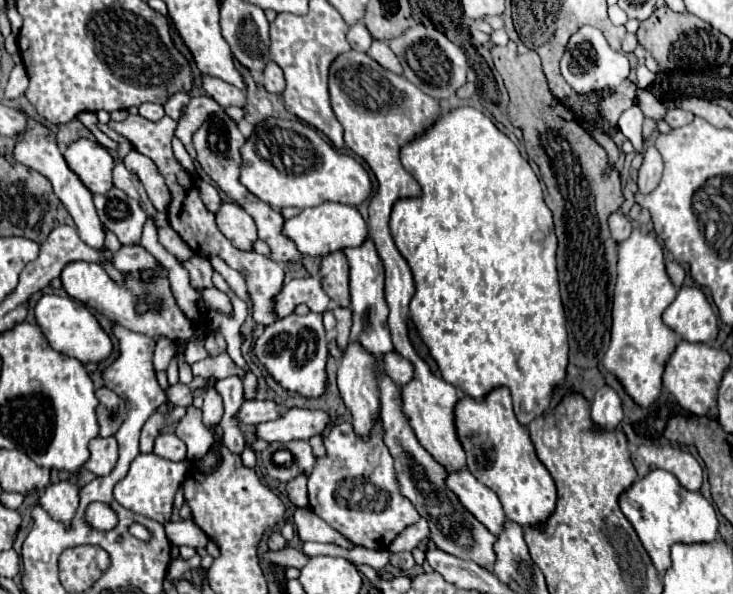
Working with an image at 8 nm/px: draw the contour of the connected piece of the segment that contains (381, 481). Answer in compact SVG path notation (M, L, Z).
M379 421L369 441L357 439L351 423L333 425L325 437L327 455L317 459L307 481L309 507L313 513L347 537L353 545L367 549L387 549L405 527L421 519L415 507L399 495L393 457L381 437L383 429Z

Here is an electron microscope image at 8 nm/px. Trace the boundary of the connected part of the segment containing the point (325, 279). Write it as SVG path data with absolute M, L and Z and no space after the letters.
M343 251L329 253L321 261L321 285L331 301L339 307L349 307L349 261Z

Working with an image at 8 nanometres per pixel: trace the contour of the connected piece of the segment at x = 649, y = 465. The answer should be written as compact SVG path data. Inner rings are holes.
M641 445L633 455L631 461L639 473L639 479L645 477L653 469L665 469L679 479L679 485L689 491L699 491L703 481L703 471L697 459L681 449L675 447L647 447Z

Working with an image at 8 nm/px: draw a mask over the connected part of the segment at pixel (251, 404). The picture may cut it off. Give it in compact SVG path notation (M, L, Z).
M253 399L253 401L245 401L241 405L237 417L239 417L241 423L257 425L257 423L277 419L277 417L281 417L281 413L285 413L285 409L281 405L277 405L275 401L271 401L271 399L265 399L265 401Z

